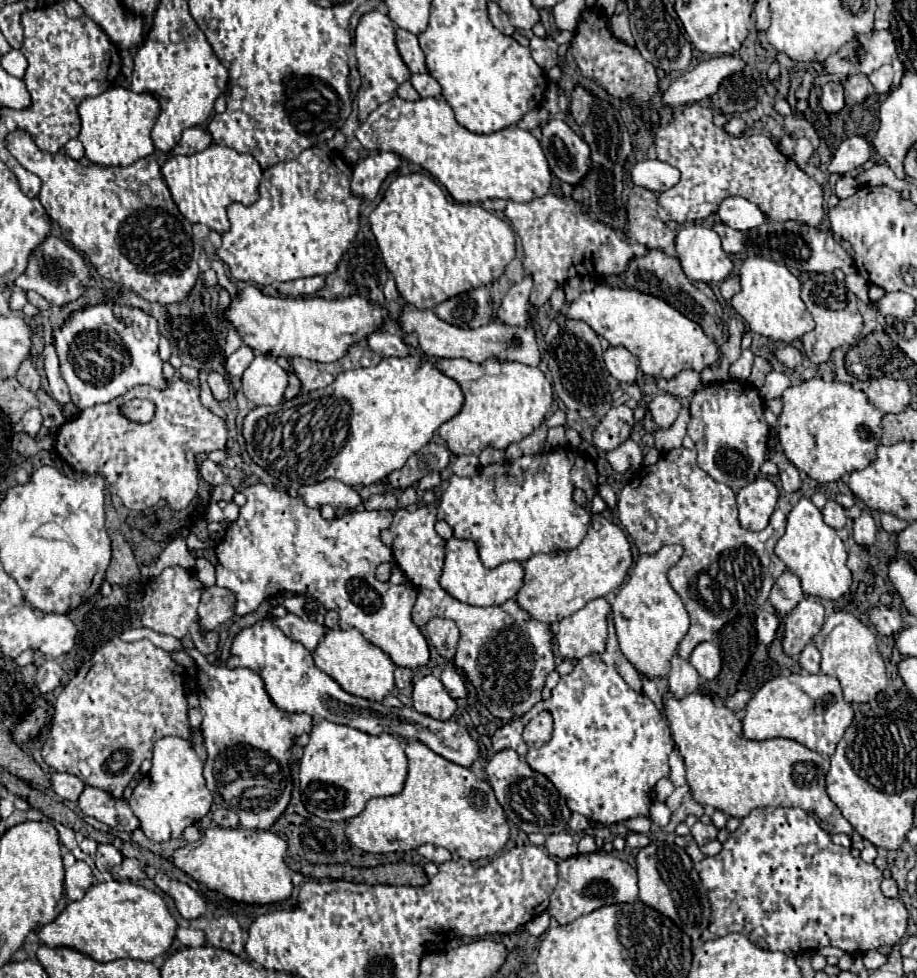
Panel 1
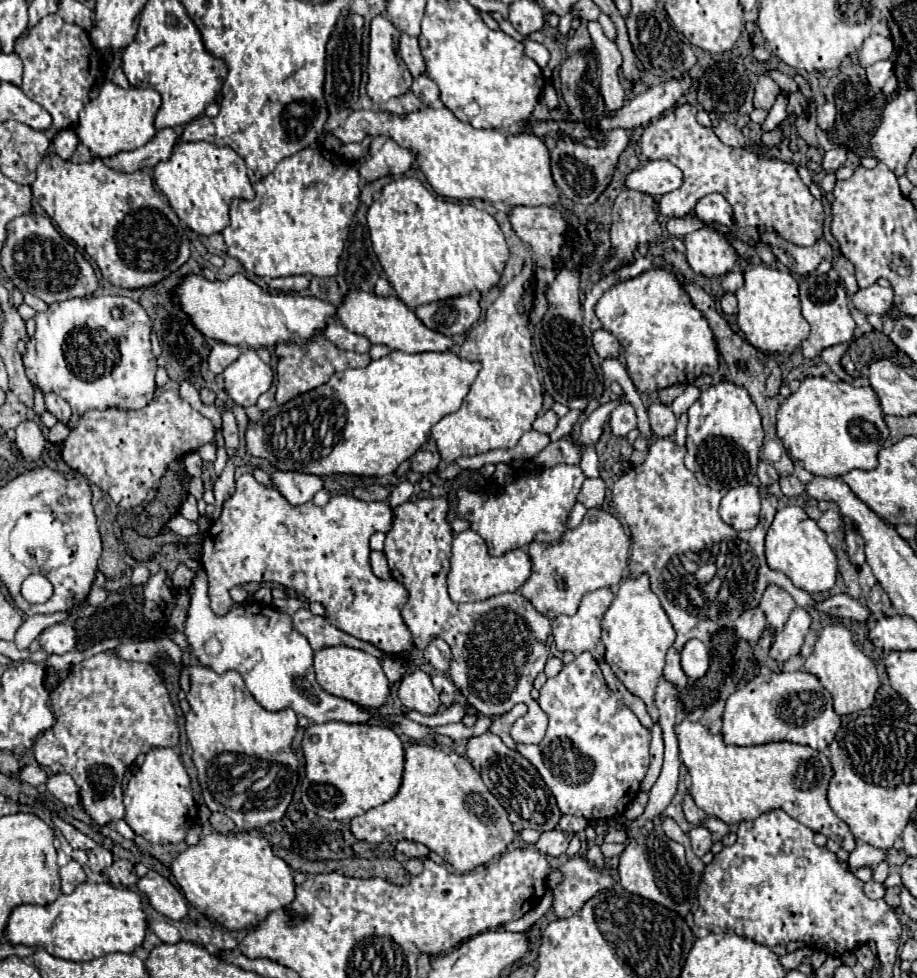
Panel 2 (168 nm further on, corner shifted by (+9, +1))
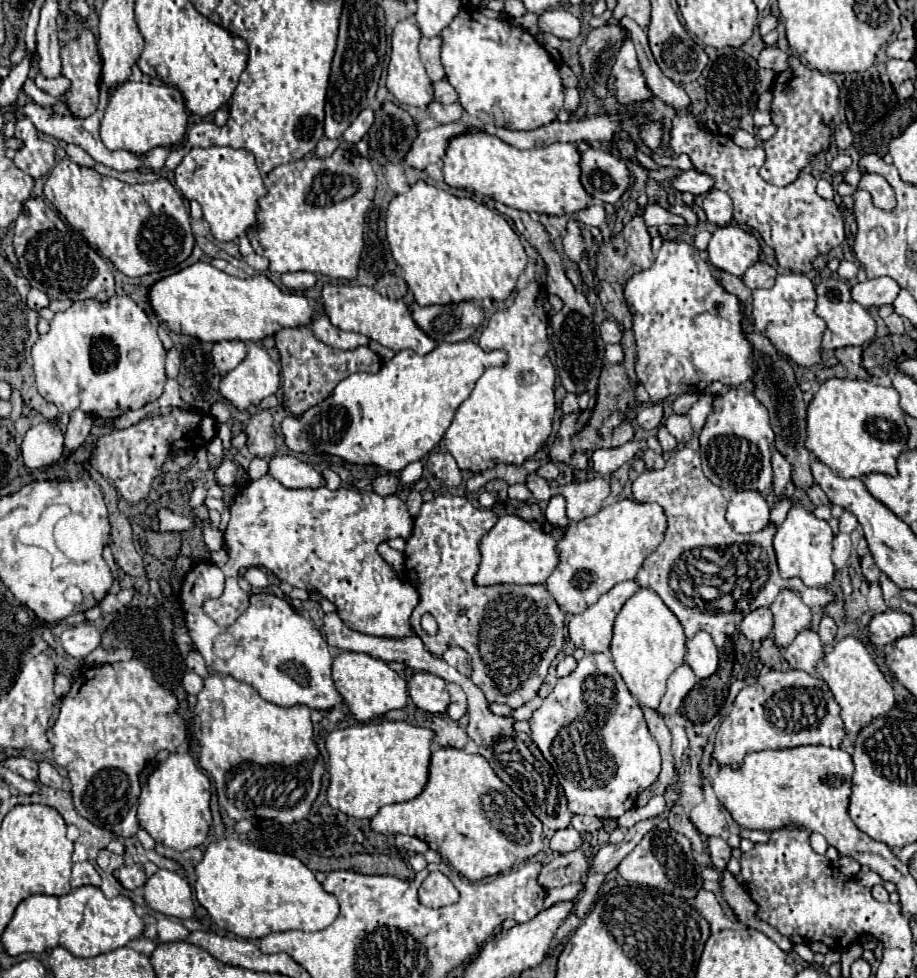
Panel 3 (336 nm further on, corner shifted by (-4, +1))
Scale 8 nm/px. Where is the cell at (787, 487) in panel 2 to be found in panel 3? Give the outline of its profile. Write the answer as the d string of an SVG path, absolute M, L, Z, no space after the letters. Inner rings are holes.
M813 484L811 488L807 488L805 490L807 492L807 496L809 496L809 500L815 504L815 506L819 506L819 504L829 504L829 500L827 500L827 496L825 496L825 492L821 490L821 486L819 484Z

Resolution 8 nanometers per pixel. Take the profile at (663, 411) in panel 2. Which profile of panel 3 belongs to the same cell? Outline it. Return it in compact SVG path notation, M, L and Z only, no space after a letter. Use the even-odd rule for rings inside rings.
M671 414L667 420L665 420L665 428L675 436L677 442L689 442L691 440L691 424L689 424L689 418L687 416L679 416L679 414Z

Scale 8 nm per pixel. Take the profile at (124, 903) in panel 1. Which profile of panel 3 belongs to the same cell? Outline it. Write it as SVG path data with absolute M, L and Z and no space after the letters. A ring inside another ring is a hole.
M89 884L71 890L65 896L29 896L17 906L13 920L1 936L1 942L5 944L5 950L11 956L19 956L25 952L41 954L47 948L63 946L73 956L93 958L127 946L131 940L139 938L143 930L145 922L141 916L135 914L133 900L129 900L127 896L105 898L101 888Z

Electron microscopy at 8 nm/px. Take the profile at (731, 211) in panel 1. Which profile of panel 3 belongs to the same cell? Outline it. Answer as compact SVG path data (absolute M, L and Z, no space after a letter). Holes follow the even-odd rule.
M707 192L703 196L703 210L707 214L707 220L715 226L727 226L733 220L733 202L725 192Z

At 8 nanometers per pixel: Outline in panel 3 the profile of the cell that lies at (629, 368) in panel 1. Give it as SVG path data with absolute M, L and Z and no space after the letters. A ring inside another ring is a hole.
M605 320L603 324L601 324L601 338L603 338L603 342L605 344L619 344L621 342L621 330L617 328L617 324L615 322L609 322L609 320Z

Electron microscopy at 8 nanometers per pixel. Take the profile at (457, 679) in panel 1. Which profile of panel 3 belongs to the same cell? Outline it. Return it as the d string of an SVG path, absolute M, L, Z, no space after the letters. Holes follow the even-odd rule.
M447 684L447 690L451 694L451 704L447 708L447 714L453 720L459 720L467 712L467 696L465 696L465 692L463 692L463 688L459 684Z

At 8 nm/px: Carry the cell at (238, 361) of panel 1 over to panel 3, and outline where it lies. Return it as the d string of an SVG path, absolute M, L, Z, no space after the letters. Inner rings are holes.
M217 342L213 346L213 364L219 370L219 374L231 372L237 364L241 364L247 356L247 344L245 342Z

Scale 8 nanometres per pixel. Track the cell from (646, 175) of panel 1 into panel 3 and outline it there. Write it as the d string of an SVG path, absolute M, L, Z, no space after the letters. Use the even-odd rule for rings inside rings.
M685 170L671 178L671 184L677 192L691 192L691 194L707 194L713 186L713 178L705 176L697 170Z

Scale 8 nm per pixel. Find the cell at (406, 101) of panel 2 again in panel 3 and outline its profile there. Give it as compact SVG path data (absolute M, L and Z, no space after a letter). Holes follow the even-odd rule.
M431 102L429 106L427 106L427 114L429 116L433 116L439 124L449 124L449 122L457 122L457 120L461 120L461 116L463 116L463 110L461 110L461 106L455 102L455 104L439 104L439 102Z

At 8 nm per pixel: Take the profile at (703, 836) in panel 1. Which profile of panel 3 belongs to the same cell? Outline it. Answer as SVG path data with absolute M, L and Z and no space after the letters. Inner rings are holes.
M711 836L709 838L709 844L707 844L707 850L709 850L709 858L711 858L711 864L717 866L717 868L725 868L725 864L729 862L731 858L731 848L729 844L719 838L719 836Z

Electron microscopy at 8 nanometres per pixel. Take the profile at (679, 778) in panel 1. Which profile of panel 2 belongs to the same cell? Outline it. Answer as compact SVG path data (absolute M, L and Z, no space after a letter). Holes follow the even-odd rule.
M648 574L640 578L626 578L610 608L606 610L602 618L602 644L606 648L604 660L616 674L616 678L634 694L638 696L644 704L652 720L658 720L658 708L654 704L654 690L658 684L658 678L662 676L664 670L664 658L668 648L674 644L674 628L660 606L658 596L650 590L650 580Z

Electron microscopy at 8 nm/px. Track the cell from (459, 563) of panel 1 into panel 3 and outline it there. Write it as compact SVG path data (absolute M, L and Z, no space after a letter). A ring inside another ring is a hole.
M503 514L479 542L481 564L473 582L477 586L543 584L557 566L555 536L561 536L561 528L555 528L551 534L543 534L537 524L529 524L513 514Z

